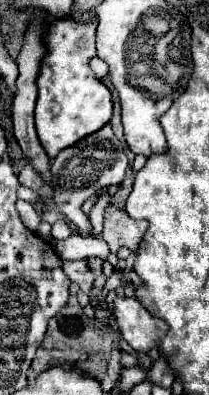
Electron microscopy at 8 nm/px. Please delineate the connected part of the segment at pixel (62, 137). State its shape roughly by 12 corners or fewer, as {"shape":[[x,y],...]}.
{"shape":[[96,18],[42,38],[36,130],[50,158],[112,118]]}

